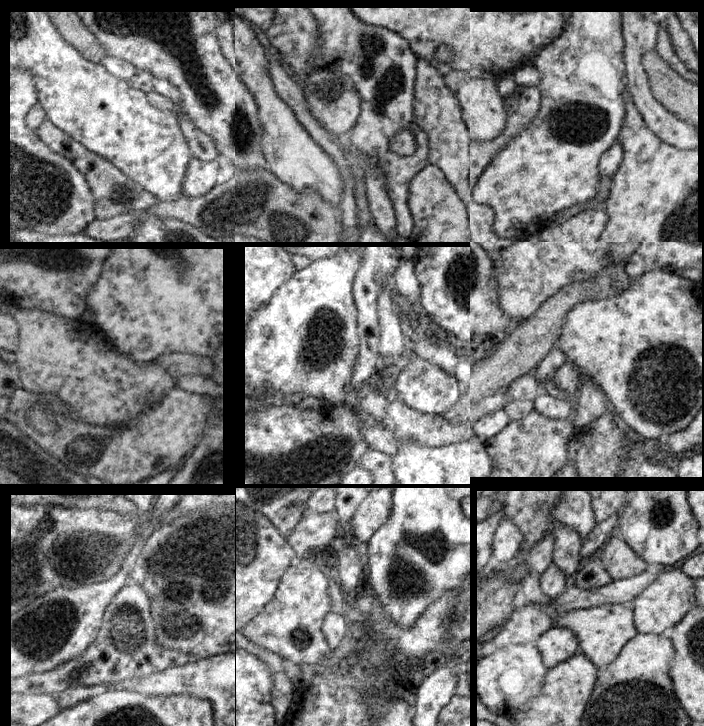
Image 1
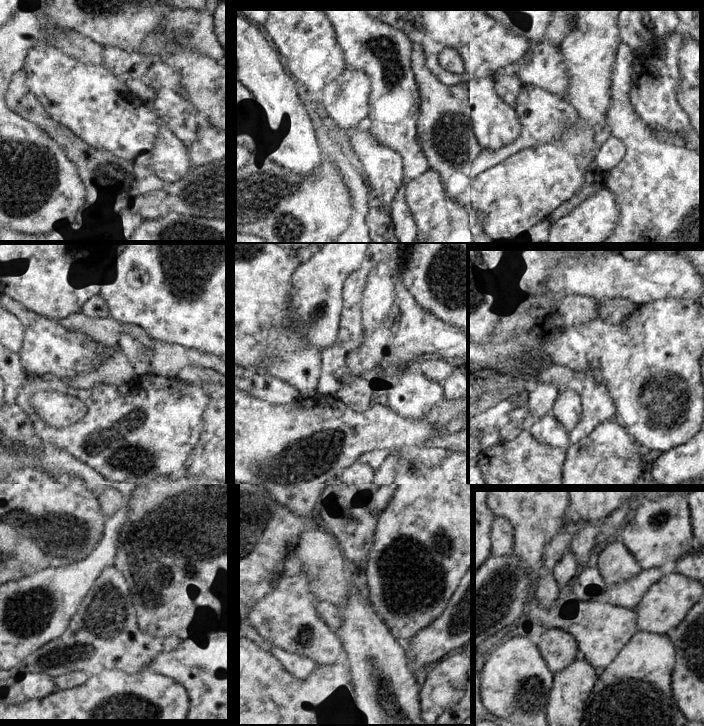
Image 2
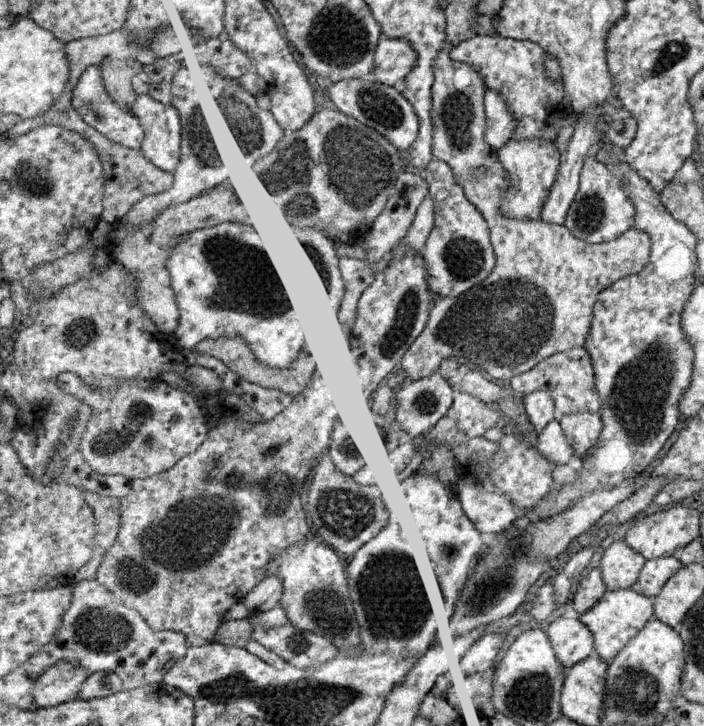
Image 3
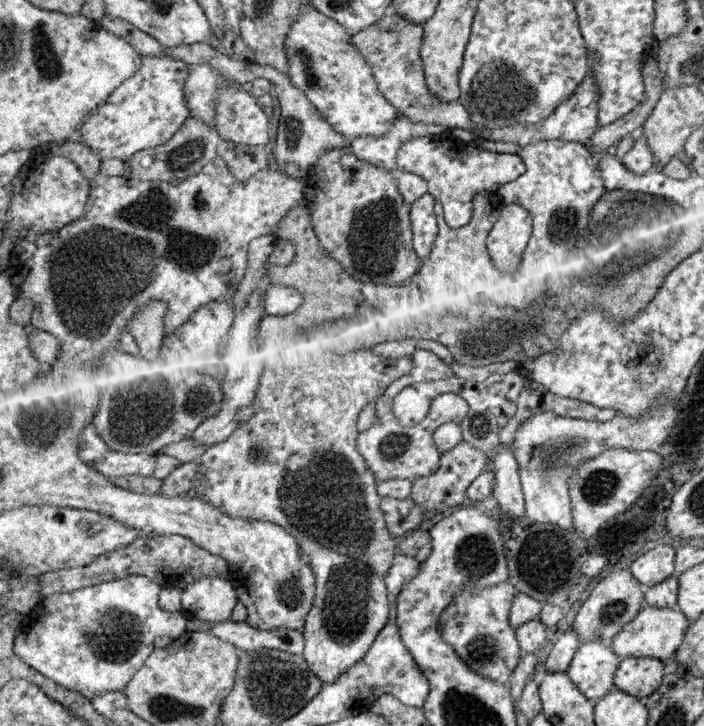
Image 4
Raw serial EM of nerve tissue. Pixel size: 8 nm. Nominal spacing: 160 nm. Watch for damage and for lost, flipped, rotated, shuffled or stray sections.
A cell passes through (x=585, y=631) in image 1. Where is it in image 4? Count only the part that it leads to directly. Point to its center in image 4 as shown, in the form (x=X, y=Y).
(x=657, y=633)

